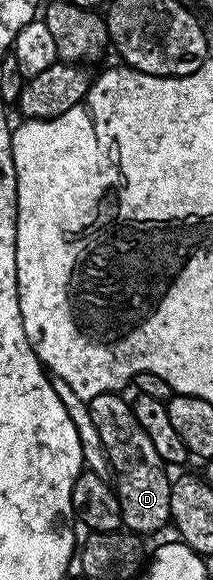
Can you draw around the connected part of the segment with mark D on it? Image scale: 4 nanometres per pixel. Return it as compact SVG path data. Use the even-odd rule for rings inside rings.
M103 393L93 397L88 402L90 419L94 419L94 427L98 427L98 436L102 438L102 447L106 447L106 455L112 468L111 476L116 477L114 488L120 500L123 528L137 535L156 533L172 519L172 481L168 477L169 470L164 460L158 455L158 451L154 451L154 443L150 443L146 431L138 427L138 419L134 419L131 404L127 400L124 402L122 398L120 393Z

